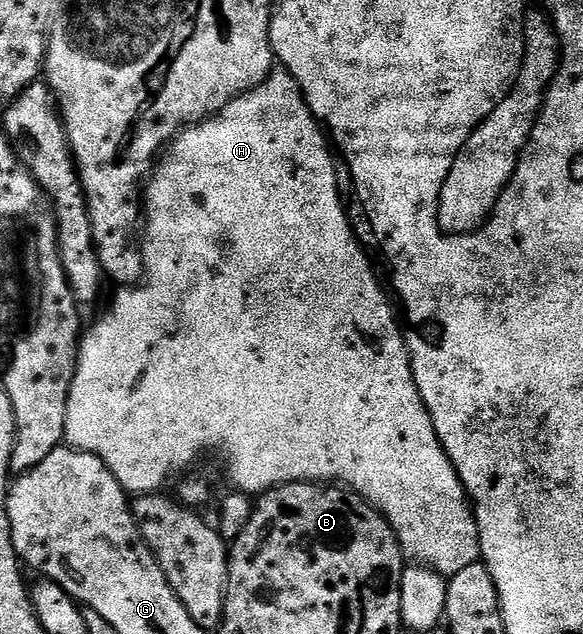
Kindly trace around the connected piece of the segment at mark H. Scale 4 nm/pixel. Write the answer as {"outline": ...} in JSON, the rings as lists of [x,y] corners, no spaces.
{"outline":[[[283,70],[272,71],[257,88],[242,94],[238,98],[234,98],[217,116],[211,116],[209,120],[202,120],[199,124],[193,124],[183,129],[173,139],[172,143],[167,145],[166,151],[159,157],[158,163],[155,165],[154,171],[146,184],[146,211],[142,216],[144,245],[141,243],[138,248],[142,261],[142,273],[144,272],[144,285],[141,288],[122,289],[113,298],[112,305],[108,308],[108,313],[89,332],[87,329],[83,333],[80,350],[76,353],[76,373],[72,379],[70,394],[68,395],[68,405],[66,406],[64,438],[76,451],[89,452],[99,458],[108,467],[110,474],[114,474],[114,478],[118,478],[118,482],[123,486],[124,491],[129,494],[159,493],[163,489],[160,487],[171,476],[176,476],[179,472],[186,471],[199,456],[204,456],[207,452],[217,452],[224,459],[224,472],[228,475],[229,482],[233,484],[231,487],[240,493],[263,494],[271,490],[271,488],[277,488],[283,484],[323,484],[325,486],[333,484],[343,486],[349,492],[357,492],[370,507],[375,508],[388,521],[389,526],[394,530],[396,540],[400,544],[401,552],[404,553],[409,561],[426,568],[432,568],[440,576],[451,578],[454,574],[458,574],[458,570],[466,570],[466,566],[470,566],[480,560],[476,514],[472,511],[468,493],[463,482],[460,481],[460,475],[456,473],[456,468],[452,464],[452,457],[446,451],[441,437],[436,435],[434,422],[426,410],[423,398],[418,394],[418,386],[412,377],[412,359],[408,356],[408,348],[404,344],[401,321],[398,319],[397,313],[394,311],[381,281],[376,273],[372,271],[372,262],[368,253],[360,247],[360,241],[356,233],[352,231],[352,224],[348,221],[348,213],[344,211],[344,202],[340,199],[340,187],[336,181],[336,169],[336,161],[333,153],[330,151],[329,141],[326,139],[321,125],[312,116],[312,112],[309,110],[304,96],[300,92],[298,82],[289,72]]]}

